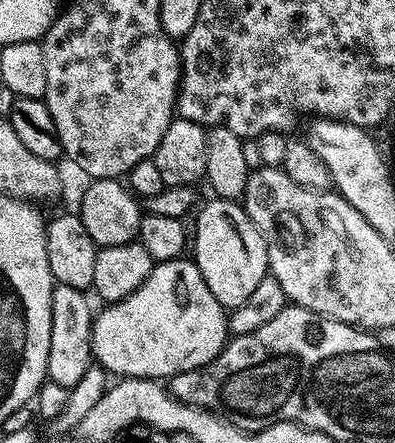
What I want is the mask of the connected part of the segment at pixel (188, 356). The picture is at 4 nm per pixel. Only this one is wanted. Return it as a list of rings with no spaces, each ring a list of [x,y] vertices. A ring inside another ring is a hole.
[[[188,257],[155,264],[148,279],[131,298],[103,309],[105,311],[101,315],[97,314],[92,324],[92,354],[99,366],[116,377],[171,380],[178,373],[193,371],[213,363],[230,338],[229,316],[225,308],[221,307],[214,293],[210,293],[202,273]]]

